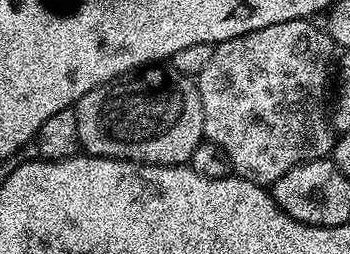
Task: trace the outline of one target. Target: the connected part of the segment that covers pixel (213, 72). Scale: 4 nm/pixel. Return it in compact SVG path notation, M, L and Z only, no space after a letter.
M299 18L282 24L270 24L237 38L215 43L216 51L210 65L202 68L198 79L204 137L218 144L230 156L232 174L265 188L271 187L290 168L332 153L334 131L330 125L330 90L328 77L334 74L334 43L329 34L315 26L315 21Z

